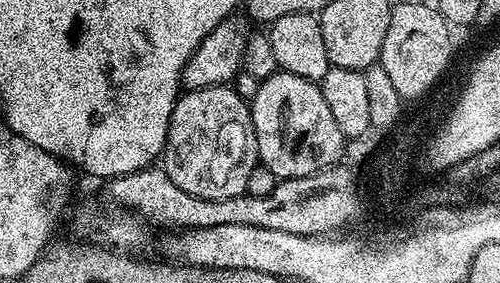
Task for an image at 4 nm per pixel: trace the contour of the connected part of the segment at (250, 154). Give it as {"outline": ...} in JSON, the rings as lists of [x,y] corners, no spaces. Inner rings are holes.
{"outline":[[[234,85],[210,86],[180,93],[169,120],[169,132],[161,155],[161,168],[169,176],[169,180],[173,180],[177,188],[181,188],[181,192],[189,192],[205,200],[225,200],[246,194],[258,156],[257,140],[251,127],[251,107],[248,99],[236,92]]]}

